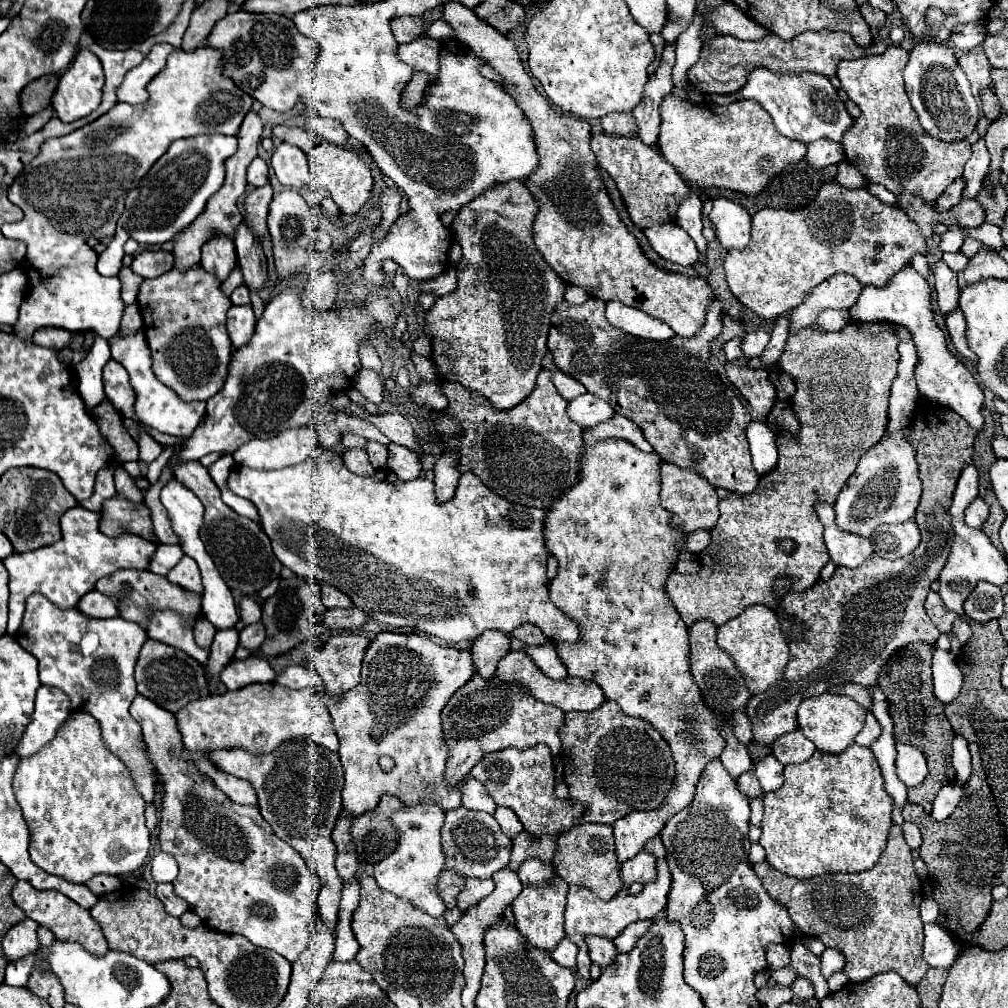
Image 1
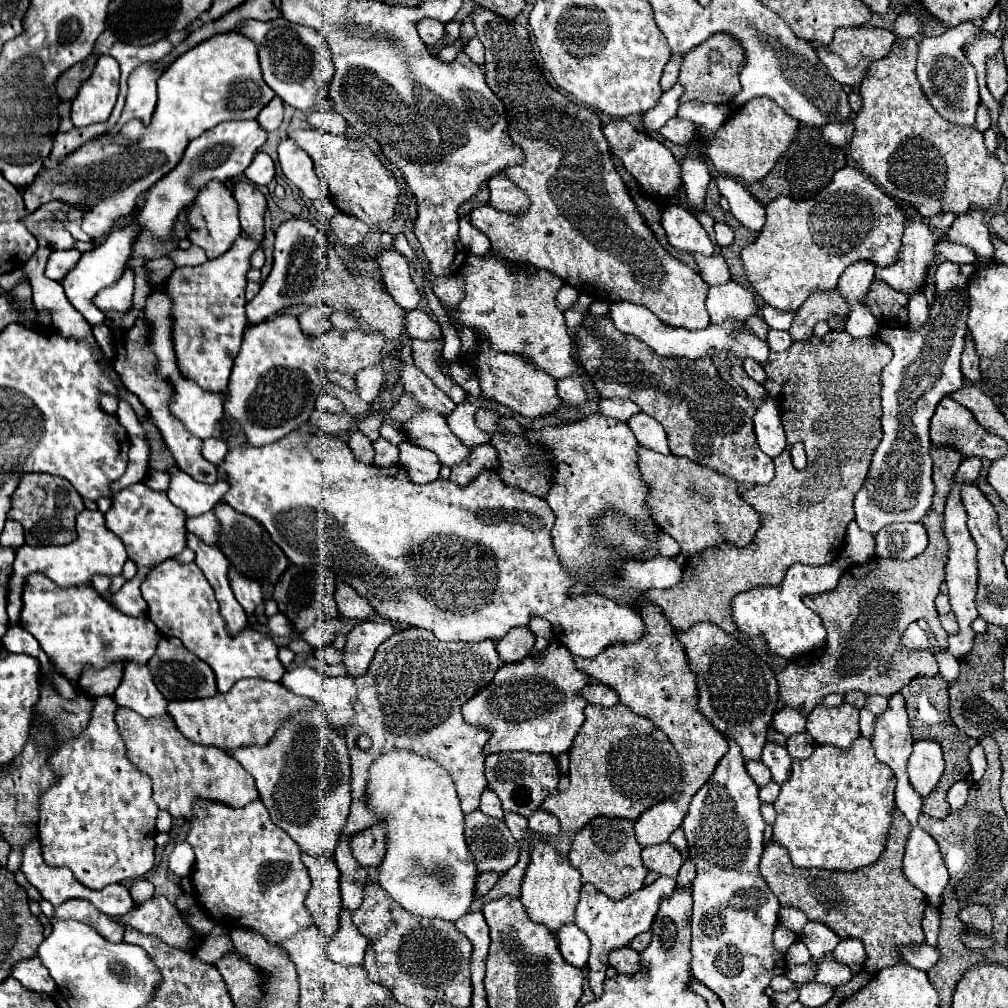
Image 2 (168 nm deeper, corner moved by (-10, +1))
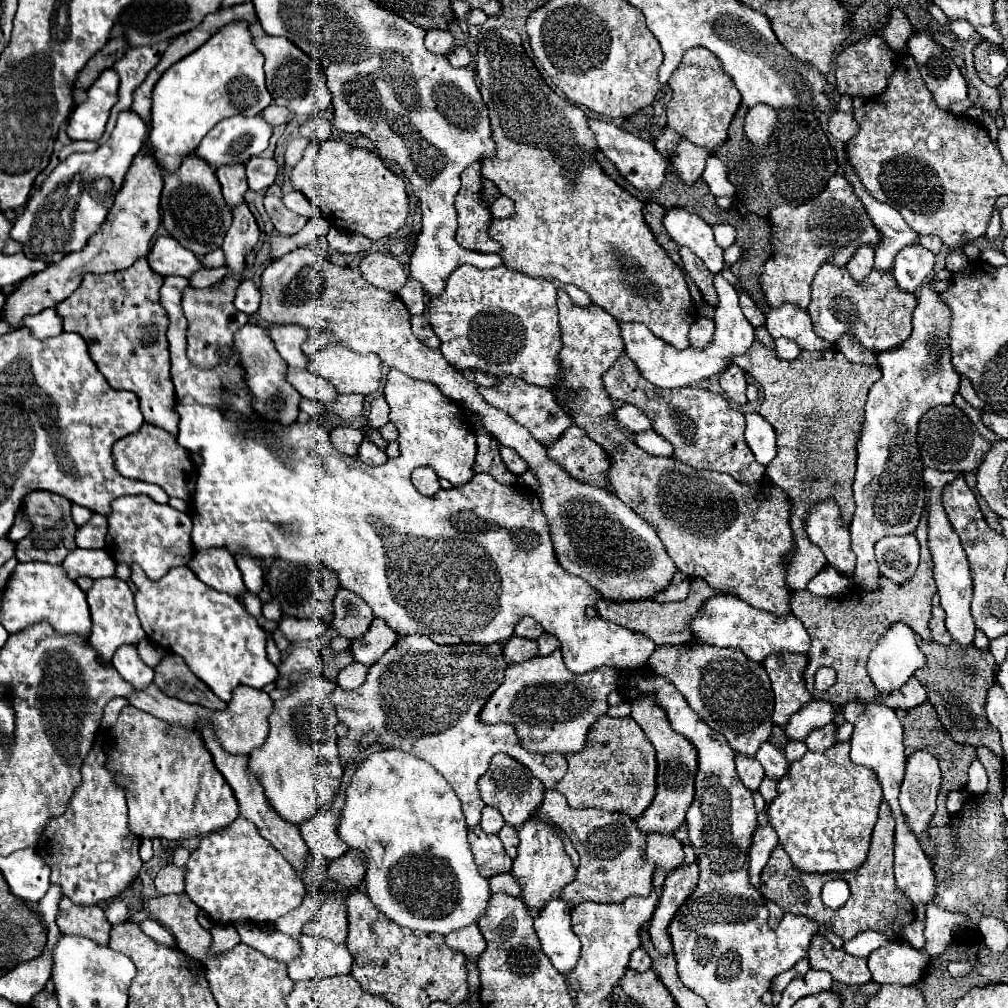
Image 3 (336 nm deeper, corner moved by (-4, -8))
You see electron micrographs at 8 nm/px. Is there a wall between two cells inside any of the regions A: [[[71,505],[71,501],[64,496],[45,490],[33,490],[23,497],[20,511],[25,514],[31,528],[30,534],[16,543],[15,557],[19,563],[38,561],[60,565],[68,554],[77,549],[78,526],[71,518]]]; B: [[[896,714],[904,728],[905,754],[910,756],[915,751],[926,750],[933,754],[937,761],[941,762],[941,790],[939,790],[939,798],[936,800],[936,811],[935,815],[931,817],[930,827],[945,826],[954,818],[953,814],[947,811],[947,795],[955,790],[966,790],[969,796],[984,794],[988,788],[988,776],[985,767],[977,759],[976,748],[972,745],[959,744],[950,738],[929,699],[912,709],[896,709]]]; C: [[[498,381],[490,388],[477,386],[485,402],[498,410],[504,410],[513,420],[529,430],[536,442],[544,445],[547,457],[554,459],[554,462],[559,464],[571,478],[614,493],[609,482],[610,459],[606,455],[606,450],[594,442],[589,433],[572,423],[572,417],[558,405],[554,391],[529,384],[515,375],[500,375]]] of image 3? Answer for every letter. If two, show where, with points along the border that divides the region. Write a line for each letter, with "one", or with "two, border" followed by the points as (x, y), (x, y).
A: one
B: two, border (976, 758), (968, 766), (965, 789)
C: two, border (572, 423), (555, 441), (544, 446)

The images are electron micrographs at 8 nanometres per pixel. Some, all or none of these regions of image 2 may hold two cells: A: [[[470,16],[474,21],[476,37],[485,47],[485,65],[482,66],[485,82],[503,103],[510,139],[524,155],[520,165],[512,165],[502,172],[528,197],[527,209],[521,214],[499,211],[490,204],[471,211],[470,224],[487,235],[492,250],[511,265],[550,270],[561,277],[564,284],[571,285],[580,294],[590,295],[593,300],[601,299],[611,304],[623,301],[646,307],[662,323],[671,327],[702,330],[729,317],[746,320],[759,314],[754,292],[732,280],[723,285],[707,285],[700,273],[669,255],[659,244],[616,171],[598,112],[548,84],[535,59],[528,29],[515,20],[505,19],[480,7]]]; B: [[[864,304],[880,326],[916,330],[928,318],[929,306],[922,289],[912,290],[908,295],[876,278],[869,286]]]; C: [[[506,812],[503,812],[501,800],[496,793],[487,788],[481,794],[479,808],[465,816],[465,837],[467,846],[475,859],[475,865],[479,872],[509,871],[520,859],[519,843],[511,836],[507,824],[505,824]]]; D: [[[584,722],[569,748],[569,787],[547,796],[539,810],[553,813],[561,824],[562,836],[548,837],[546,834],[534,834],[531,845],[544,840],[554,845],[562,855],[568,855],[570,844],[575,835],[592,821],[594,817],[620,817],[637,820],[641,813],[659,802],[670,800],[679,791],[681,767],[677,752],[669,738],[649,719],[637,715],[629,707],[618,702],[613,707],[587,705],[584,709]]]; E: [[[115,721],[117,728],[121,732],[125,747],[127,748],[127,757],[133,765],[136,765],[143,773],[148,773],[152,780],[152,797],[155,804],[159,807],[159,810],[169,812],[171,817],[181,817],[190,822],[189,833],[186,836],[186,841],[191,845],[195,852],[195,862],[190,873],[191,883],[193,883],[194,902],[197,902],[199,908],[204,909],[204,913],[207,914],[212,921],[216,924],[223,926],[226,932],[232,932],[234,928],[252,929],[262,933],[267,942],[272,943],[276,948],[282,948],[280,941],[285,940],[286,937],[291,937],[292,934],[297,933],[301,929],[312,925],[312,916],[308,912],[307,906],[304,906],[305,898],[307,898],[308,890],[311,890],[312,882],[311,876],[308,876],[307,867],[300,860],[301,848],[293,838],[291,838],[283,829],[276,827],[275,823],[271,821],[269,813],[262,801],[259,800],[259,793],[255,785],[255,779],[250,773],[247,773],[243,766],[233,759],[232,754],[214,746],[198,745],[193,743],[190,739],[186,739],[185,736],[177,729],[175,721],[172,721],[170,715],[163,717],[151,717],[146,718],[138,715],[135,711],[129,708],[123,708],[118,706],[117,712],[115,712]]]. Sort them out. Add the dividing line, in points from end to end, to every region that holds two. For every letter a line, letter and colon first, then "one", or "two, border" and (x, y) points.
A: two, border (709, 286), (706, 291), (705, 308), (711, 322)
B: two, border (909, 295), (907, 304), (908, 322), (906, 327)
C: two, border (478, 810), (491, 816), (503, 820)
D: one
E: two, border (258, 799), (237, 808), (213, 800), (199, 799), (193, 805), (193, 817), (190, 822)

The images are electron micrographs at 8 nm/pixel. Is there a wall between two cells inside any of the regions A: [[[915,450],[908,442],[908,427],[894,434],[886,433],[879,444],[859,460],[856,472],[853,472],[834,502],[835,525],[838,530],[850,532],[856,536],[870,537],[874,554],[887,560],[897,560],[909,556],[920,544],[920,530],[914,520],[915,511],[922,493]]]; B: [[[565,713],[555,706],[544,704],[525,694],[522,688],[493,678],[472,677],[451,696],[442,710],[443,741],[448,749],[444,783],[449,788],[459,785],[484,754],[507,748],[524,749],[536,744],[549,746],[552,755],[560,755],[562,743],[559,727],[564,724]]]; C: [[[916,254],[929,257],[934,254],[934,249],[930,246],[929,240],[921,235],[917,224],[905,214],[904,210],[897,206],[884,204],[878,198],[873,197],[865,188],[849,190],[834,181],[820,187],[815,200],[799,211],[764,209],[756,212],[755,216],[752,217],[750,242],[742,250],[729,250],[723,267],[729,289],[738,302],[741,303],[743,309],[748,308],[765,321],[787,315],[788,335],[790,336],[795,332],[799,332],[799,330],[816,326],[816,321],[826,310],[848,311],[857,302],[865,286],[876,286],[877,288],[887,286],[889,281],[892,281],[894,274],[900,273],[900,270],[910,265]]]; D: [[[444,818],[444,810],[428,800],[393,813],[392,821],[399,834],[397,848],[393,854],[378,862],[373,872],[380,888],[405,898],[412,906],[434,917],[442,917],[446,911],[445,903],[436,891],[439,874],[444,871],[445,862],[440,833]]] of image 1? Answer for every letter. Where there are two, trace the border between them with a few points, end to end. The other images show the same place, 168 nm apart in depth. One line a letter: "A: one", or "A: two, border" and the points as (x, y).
A: two, border (913, 519), (907, 519), (898, 523), (881, 523), (870, 536)
B: one
C: two, border (863, 287), (851, 274), (844, 272), (835, 273), (815, 285), (797, 305), (785, 314)
D: one

